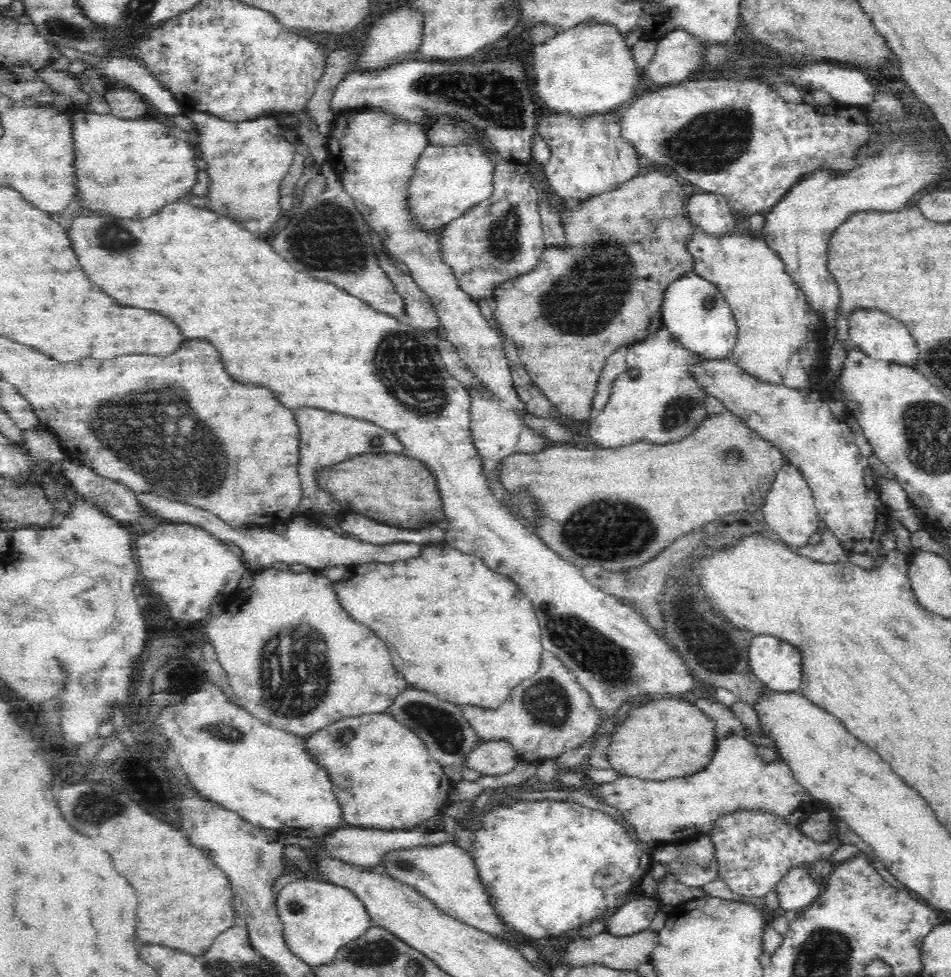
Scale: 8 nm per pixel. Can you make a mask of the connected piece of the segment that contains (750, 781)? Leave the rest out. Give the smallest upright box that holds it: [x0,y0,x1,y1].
[594,735,815,843]

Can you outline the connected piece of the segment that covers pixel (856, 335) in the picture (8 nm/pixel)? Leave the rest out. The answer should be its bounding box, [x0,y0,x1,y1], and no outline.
[849,308,918,366]

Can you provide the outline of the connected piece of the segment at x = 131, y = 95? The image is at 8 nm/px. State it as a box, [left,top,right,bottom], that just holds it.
[104,87,147,120]

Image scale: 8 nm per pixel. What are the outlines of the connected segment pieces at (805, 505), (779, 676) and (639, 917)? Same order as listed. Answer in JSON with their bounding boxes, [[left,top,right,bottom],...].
[[760,462,823,550],[748,635,802,692],[606,895,662,937]]

